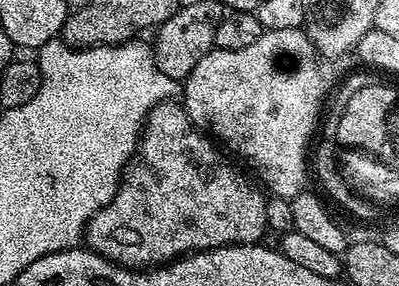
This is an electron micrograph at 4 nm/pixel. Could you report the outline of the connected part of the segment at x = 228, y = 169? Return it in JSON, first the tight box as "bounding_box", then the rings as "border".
{"bounding_box":[84,100,268,270],"border":[[[164,100],[161,104],[157,104],[157,106],[146,115],[146,123],[142,130],[140,143],[136,149],[136,158],[131,159],[130,163],[126,165],[122,174],[122,183],[119,184],[116,194],[112,198],[112,202],[108,202],[108,206],[101,208],[101,210],[87,222],[84,233],[85,247],[96,254],[100,254],[104,258],[108,258],[113,264],[122,265],[123,268],[145,270],[169,264],[171,260],[176,260],[179,256],[189,256],[192,252],[203,252],[204,250],[212,250],[213,248],[223,248],[229,244],[259,243],[259,241],[263,239],[262,235],[267,235],[268,232],[266,227],[267,197],[264,195],[261,187],[258,187],[259,189],[253,188],[253,186],[226,161],[225,155],[227,156],[227,153],[223,151],[207,133],[199,130],[198,127],[190,121],[186,109],[182,107],[181,103],[175,102],[174,100]]]}

